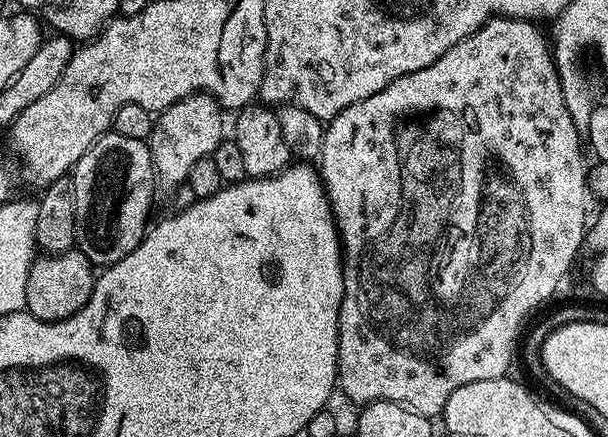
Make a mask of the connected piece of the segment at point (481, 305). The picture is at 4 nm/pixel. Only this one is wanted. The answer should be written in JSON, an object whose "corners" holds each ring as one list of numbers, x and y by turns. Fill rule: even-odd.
{"corners":[[498,16,498,17,495,17,495,18,493,18,493,19,492,19,492,20,491,20,491,21,489,21,489,23,488,23,488,24,487,24,487,25,486,25,486,26,481,26,481,27,480,27,480,28,479,28,479,29,477,29,477,31,475,31,475,33,474,33,474,34,472,34,472,35,471,35,471,36,467,36,467,37,466,37,466,38,464,38,464,39,463,39,463,40,459,40,459,44,455,44,455,48,451,48,451,49,450,49,450,50,448,50,448,51,447,51,447,52,443,52,443,56,439,56,439,60,435,60,435,64,431,64,431,65,430,65,430,66,428,66,428,67,427,67,427,68,419,68,419,72,411,72,411,73,410,73,410,74,404,74,404,75,403,75,403,76,402,76,402,77,401,77,401,78,400,78,400,79,399,79,399,80,395,80,395,81,394,81,394,82,392,82,392,83,391,83,391,84,387,84,387,88,383,88,383,92,375,92,375,96,367,96,367,100,359,100,359,104,351,104,351,108,343,108,343,112,339,112,339,113,338,113,338,114,336,114,336,115,335,115,335,117,334,117,334,118,330,118,330,119,328,119,328,122,327,122,327,125,326,125,326,126,325,126,325,127,324,127,324,130,323,130,323,144,322,144,322,145,321,145,321,157,320,157,320,159,319,159,319,173,320,173,320,176,321,176,321,181,322,181,322,182,324,182,324,184,325,184,325,194,326,194,326,196,328,196,328,197,329,197,329,203,330,203,330,204,331,204,331,208,332,208,332,209,333,209,333,216,334,216,334,218,336,218,336,219,337,219,337,228,338,228,338,231,339,231,339,233,340,233,340,235,341,235,341,241,342,241,342,243,343,243,343,269,344,269,344,272,345,272,345,295,344,295,344,296,343,296,343,300,342,300,342,301,341,301,341,315,339,315,339,317,337,317,337,327,338,327,338,328,339,328,339,352,338,352,338,353,337,353,337,380,338,380,338,383,339,383,339,390,340,390,340,393,342,393,342,392,343,392,343,393,345,393,345,394,346,394,346,396,347,396,347,397,349,397,349,398,350,398,350,400,351,400,351,401,353,401,353,402,357,402,357,403,356,403,356,404,368,404,368,403,370,403,370,402,379,402,379,401,383,401,383,402,399,402,399,403,402,403,402,404,404,404,404,405,406,405,406,406,408,406,408,407,409,407,409,409,410,409,410,410,414,410,414,412,416,412,416,414,422,414,422,416,424,416,424,417,425,417,425,418,427,418,427,419,430,419,430,420,433,420,433,419,436,419,436,418,437,418,437,417,438,417,438,415,440,415,440,413,441,413,441,409,442,409,442,408,444,408,444,406,445,406,445,405,446,405,446,404,447,404,447,396,451,396,451,392,455,392,455,388,463,388,463,384,471,384,471,383,472,383,472,382,474,382,474,381,475,381,475,380,491,380,491,379,492,379,492,378,504,378,504,377,506,377,506,375,508,375,508,374,509,374,509,373,510,373,510,370,509,370,509,361,511,361,511,360,512,360,512,358,513,358,513,353,515,353,515,354,517,354,517,353,518,353,518,350,519,350,519,339,520,339,520,338,521,338,521,337,522,337,522,334,523,334,523,330,522,330,522,332,521,332,521,325,523,325,523,324,524,324,524,322,525,322,525,321,527,321,527,320,528,320,528,318,529,318,529,313,531,313,531,312,532,312,532,310,533,310,533,309,535,309,535,308,536,308,536,306,541,306,541,305,543,305,543,304,544,304,544,302,545,302,545,301,547,301,547,300,548,300,548,298,549,298,549,297,551,297,551,296,552,296,552,294,553,294,553,293,555,293,555,292,556,292,556,290,557,290,557,285,559,285,559,284,560,284,560,282,561,282,561,281,563,281,563,280,564,280,564,278,565,278,565,273,567,273,567,272,568,272,568,270,569,270,569,269,571,269,571,268,572,268,572,266,573,266,573,261,575,261,575,260,576,260,576,258,577,258,577,253,579,253,579,252,580,252,580,253,582,253,582,250,583,250,583,247,584,247,584,245,585,245,585,231,586,231,586,229,587,229,587,218,586,218,586,222,585,222,585,197,587,197,587,196,588,196,588,197,590,197,590,194,591,194,591,191,590,191,590,189,589,189,589,187,588,187,588,185,587,185,587,161,586,161,586,162,585,162,585,154,586,154,586,158,587,158,587,150,586,150,586,147,585,147,585,146,584,146,584,145,583,145,583,134,582,134,582,131,581,131,581,130,580,130,580,129,579,129,579,127,577,127,577,125,576,125,576,124,574,124,574,122,573,122,573,121,572,121,572,120,571,120,571,112,567,112,567,104,566,104,566,103,565,103,565,101,564,101,564,100,563,100,563,88,562,88,562,87,561,87,561,78,560,78,560,77,559,77,559,76,558,76,558,74,557,74,557,64,556,64,556,61,555,61,555,54,554,54,554,51,553,51,553,50,552,50,552,49,551,49,551,46,550,46,550,43,549,43,549,42,548,42,548,41,547,41,547,38,546,38,546,35,545,35,545,38,544,38,544,36,543,36,543,35,541,35,541,34,540,34,540,32,539,32,539,31,537,31,537,30,536,30,536,28,535,28,535,27,533,27,533,26,536,26,536,25,534,25,534,23,533,23,533,22,532,22,532,21,529,21,529,20,526,20,526,19,523,19,523,18,503,18,503,17,500,17,500,16]]}

